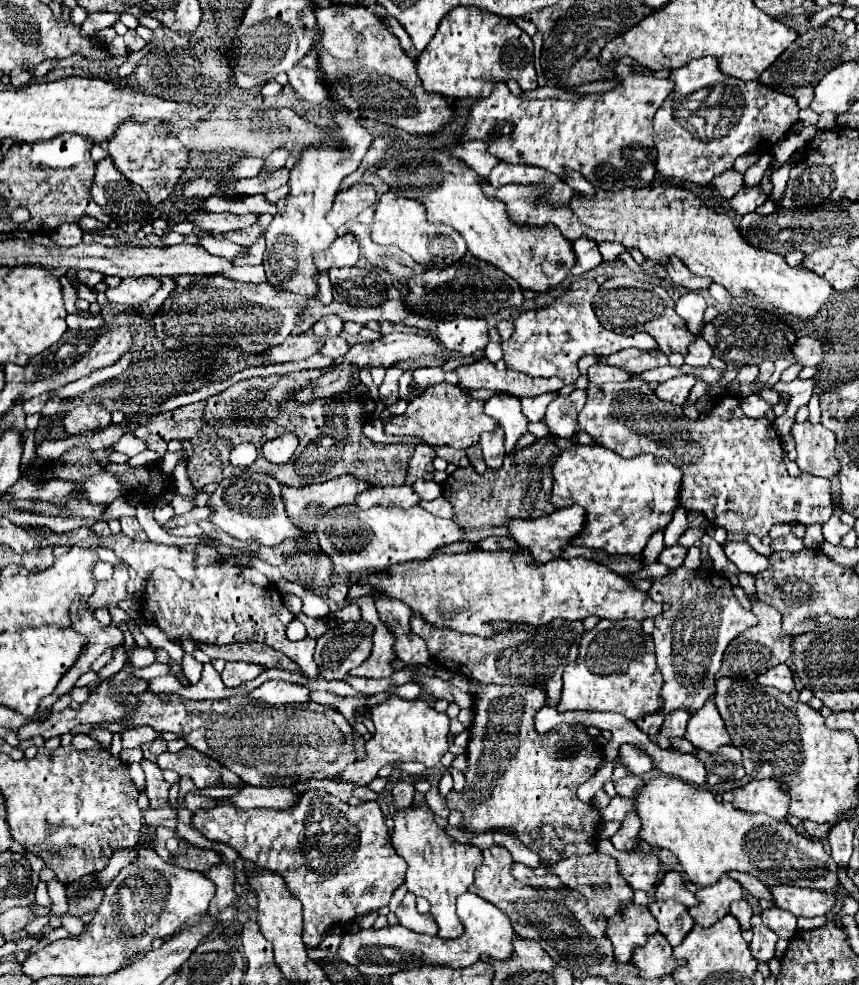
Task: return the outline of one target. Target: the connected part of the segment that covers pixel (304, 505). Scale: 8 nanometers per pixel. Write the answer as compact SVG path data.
M337 476L337 478L333 478L329 482L323 482L323 484L309 484L309 486L301 486L301 488L283 486L281 496L283 496L283 504L287 508L289 520L297 528L301 528L307 534L311 534L317 528L319 516L325 516L325 512L329 512L331 508L337 508L337 506L343 506L343 504L353 504L357 494L367 490L367 488L369 488L369 484L363 482L363 480L357 480L353 476Z

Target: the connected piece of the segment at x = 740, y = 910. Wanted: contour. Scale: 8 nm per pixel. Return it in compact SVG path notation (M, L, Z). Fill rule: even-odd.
M739 900L735 904L731 904L731 914L739 920L741 928L743 928L743 938L749 942L751 940L751 916L753 916L753 910L751 910L751 904L747 900Z

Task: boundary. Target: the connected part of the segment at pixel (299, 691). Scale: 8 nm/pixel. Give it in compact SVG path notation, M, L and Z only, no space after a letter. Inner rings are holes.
M273 680L273 682L265 682L259 688L255 688L253 692L249 692L249 698L255 702L265 702L269 706L277 706L277 704L291 704L291 702L309 702L307 694L309 694L309 688L305 688L305 686Z

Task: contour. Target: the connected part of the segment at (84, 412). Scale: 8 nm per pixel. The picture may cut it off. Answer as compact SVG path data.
M81 404L63 418L63 428L71 434L99 432L111 426L111 414L101 404Z

